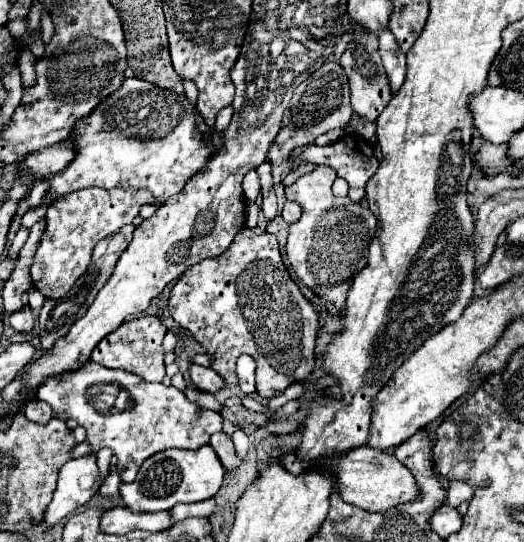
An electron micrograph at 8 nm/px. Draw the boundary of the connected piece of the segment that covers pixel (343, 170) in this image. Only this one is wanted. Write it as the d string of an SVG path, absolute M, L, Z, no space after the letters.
M344 135L326 147L310 145L298 155L296 165L302 161L330 161L330 167L336 169L338 177L344 177L348 181L348 197L356 203L366 195L366 183L378 167L374 149L362 135Z

